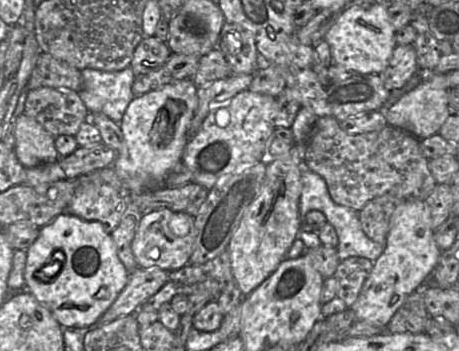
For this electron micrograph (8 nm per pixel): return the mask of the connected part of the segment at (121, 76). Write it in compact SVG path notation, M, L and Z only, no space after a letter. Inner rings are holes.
M131 66L120 71L81 70L83 84L77 92L89 113L103 113L120 123L134 99L132 85L136 75Z

